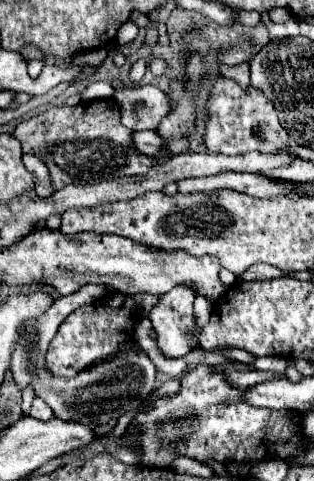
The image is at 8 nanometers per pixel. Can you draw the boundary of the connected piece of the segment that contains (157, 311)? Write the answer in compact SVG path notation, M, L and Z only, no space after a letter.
M174 286L174 290L160 296L152 306L148 318L152 320L156 342L160 350L170 358L180 358L192 344L192 302L196 292L186 286Z

